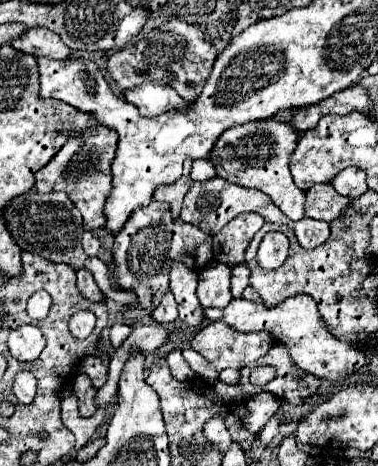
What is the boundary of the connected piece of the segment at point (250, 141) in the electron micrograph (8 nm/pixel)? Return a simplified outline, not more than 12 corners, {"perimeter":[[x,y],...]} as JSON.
{"perimeter":[[233,125],[211,149],[217,175],[267,193],[291,219],[305,191],[289,173],[297,131]]}

